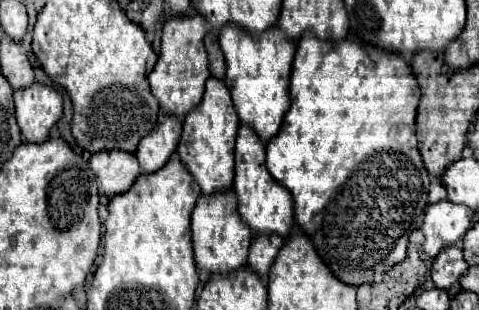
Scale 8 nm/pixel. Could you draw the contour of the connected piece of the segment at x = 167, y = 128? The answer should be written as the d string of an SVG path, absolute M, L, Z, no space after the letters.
M162 116L156 128L148 132L138 144L138 162L142 172L156 172L176 152L182 132L182 120L176 116Z

